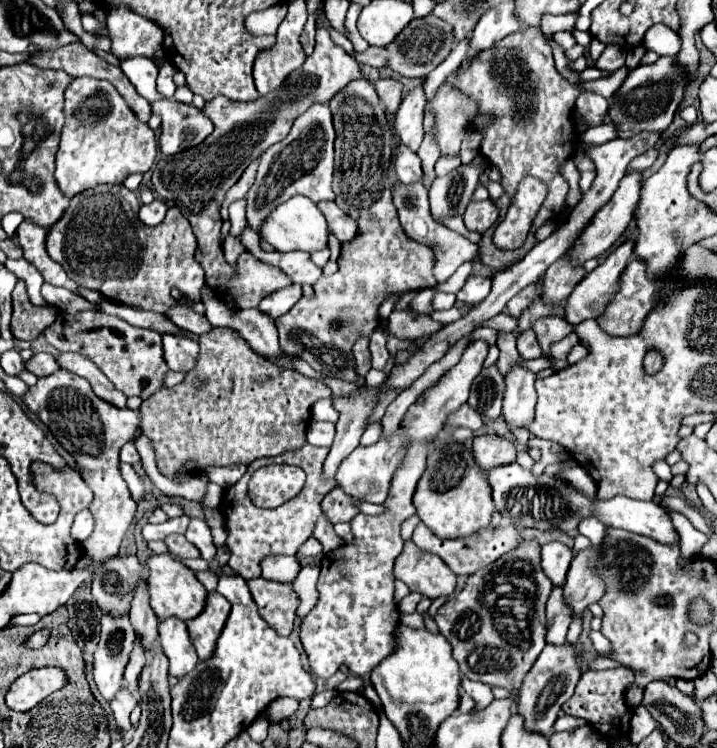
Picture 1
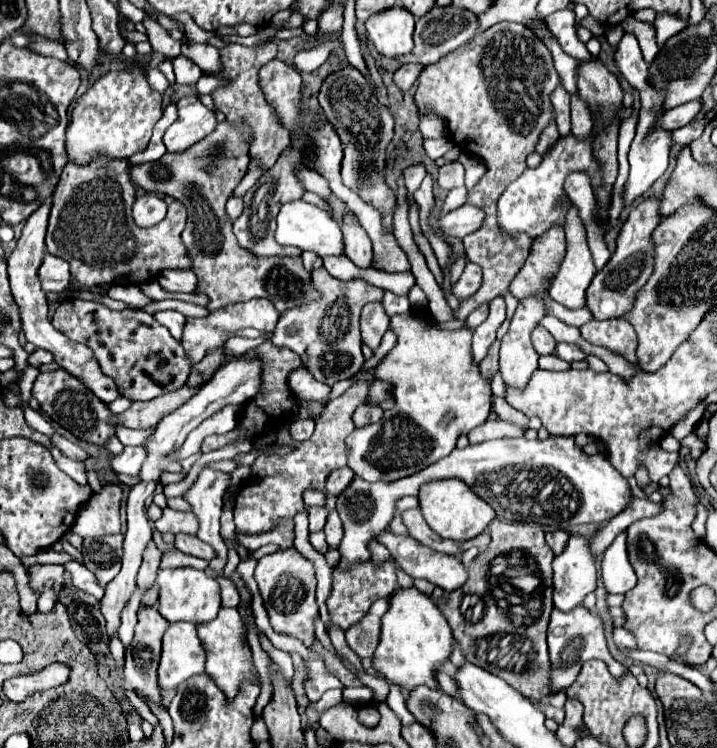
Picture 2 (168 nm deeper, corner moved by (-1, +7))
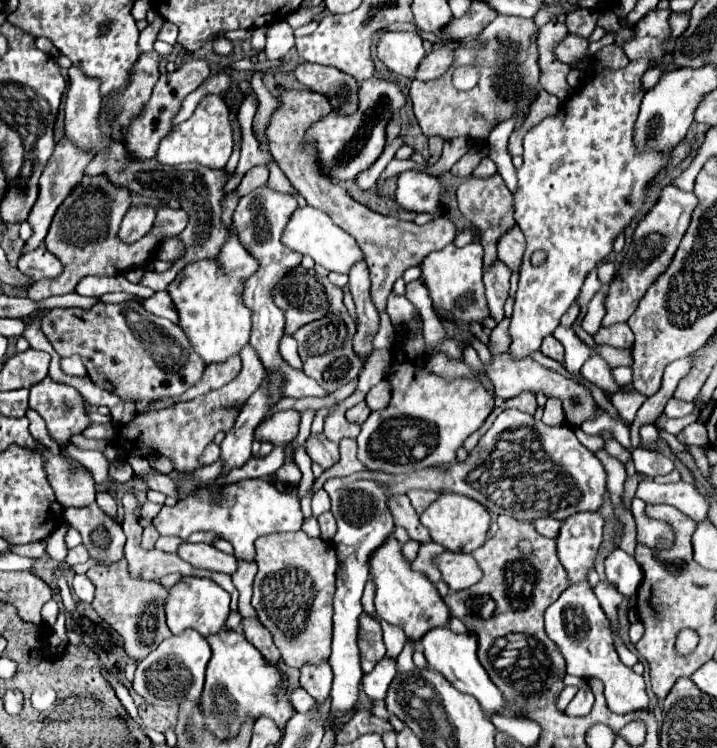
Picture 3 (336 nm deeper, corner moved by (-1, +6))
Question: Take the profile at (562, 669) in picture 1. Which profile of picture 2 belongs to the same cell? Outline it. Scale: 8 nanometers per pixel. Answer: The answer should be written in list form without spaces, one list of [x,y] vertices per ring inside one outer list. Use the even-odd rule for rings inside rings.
[[[576,607],[570,613],[552,611],[552,619],[550,619],[550,625],[548,625],[548,651],[550,651],[550,665],[552,665],[550,695],[554,695],[562,689],[568,689],[576,681],[576,675],[578,675],[582,663],[588,661],[588,659],[594,659],[594,657],[606,661],[608,667],[610,667],[610,673],[614,677],[620,677],[626,671],[624,665],[620,665],[618,661],[612,659],[608,647],[606,647],[600,617],[596,613],[584,609],[584,607]]]

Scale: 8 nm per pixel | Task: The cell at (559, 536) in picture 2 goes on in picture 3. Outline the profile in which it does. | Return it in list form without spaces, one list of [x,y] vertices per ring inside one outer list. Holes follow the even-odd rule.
[[[536,518],[534,520],[534,526],[536,530],[546,536],[546,538],[556,538],[558,536],[558,528],[560,528],[560,520],[554,520],[554,518]]]

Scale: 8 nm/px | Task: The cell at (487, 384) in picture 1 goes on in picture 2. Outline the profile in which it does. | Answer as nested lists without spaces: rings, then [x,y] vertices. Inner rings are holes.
[[[494,341],[492,345],[490,345],[490,349],[488,349],[488,355],[482,359],[482,363],[480,363],[480,373],[482,373],[482,377],[486,377],[486,379],[490,379],[492,381],[492,377],[498,373],[498,349],[500,349],[500,341]]]

